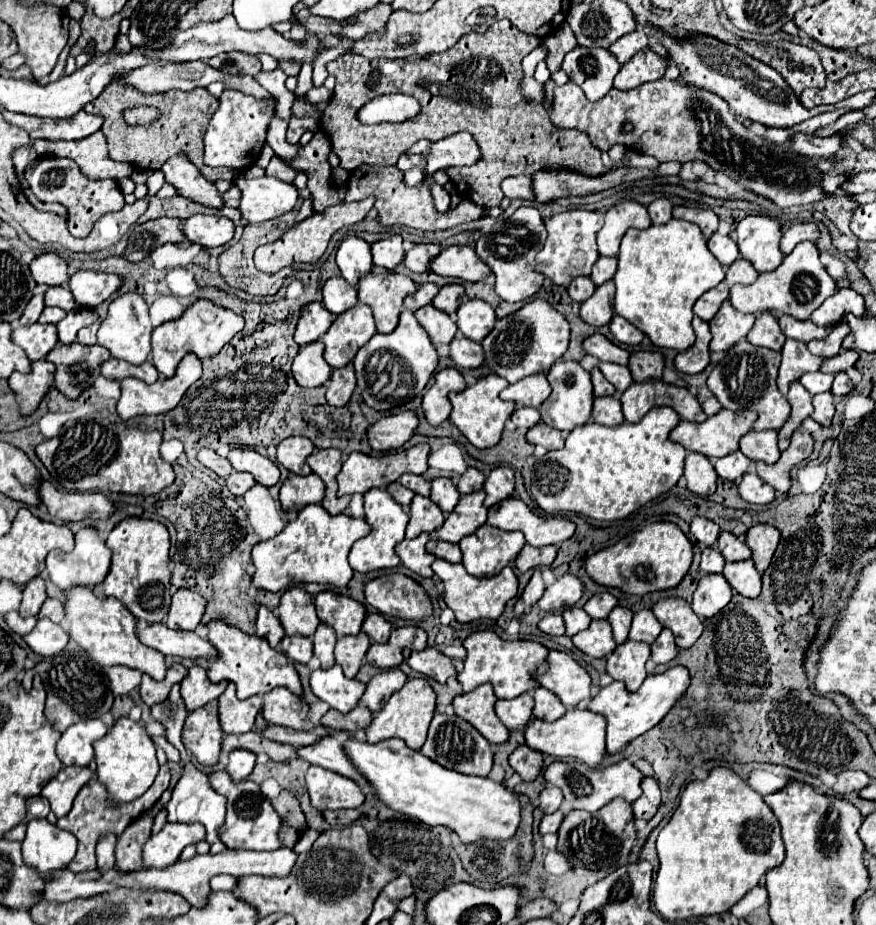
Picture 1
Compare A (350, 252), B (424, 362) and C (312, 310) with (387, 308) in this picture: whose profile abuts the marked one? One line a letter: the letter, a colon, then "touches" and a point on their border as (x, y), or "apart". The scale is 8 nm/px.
A: touches (362, 277)
B: touches (395, 326)
C: apart

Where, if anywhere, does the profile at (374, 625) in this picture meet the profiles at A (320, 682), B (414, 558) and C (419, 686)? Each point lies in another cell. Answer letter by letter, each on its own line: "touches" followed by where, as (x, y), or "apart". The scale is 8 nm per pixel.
A: apart
B: apart
C: apart

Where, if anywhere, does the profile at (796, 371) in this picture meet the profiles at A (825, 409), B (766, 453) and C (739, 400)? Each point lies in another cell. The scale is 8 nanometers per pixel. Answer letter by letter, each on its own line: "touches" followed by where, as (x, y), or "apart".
A: apart
B: apart
C: touches (777, 376)

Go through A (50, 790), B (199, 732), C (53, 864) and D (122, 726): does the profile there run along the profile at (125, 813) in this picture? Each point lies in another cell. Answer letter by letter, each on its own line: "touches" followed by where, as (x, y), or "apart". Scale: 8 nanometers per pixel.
A: touches (75, 797)
B: apart
C: touches (76, 840)
D: touches (128, 801)

